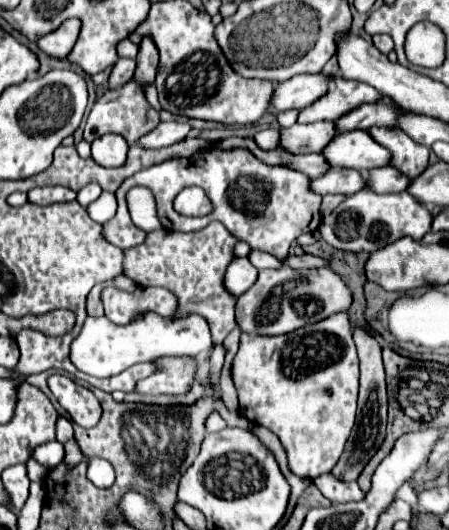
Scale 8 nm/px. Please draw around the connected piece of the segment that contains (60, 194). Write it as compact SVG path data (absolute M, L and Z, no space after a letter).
M37 187L29 191L29 201L35 205L51 205L51 203L65 203L73 201L75 191L67 187Z

